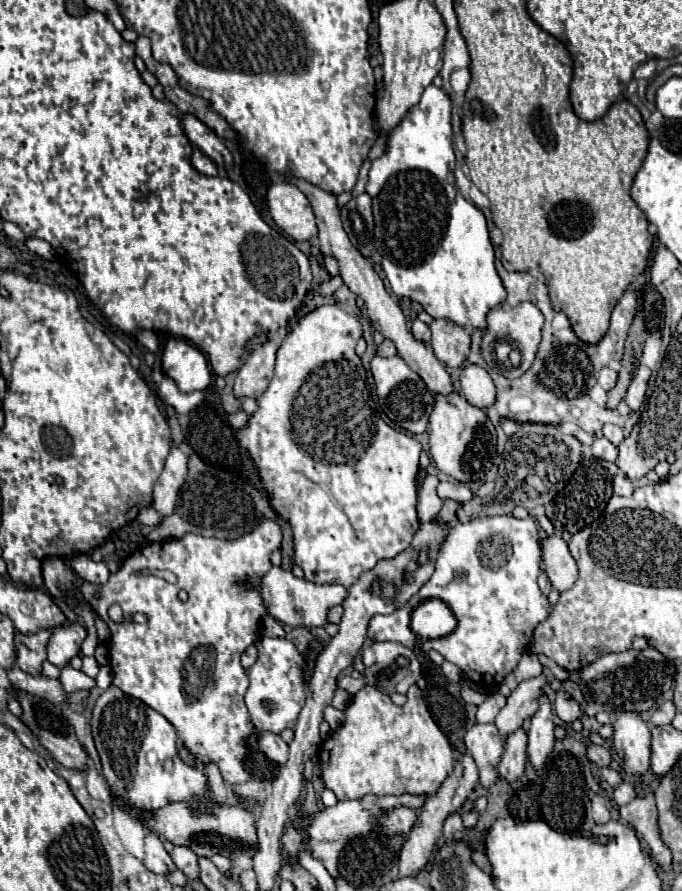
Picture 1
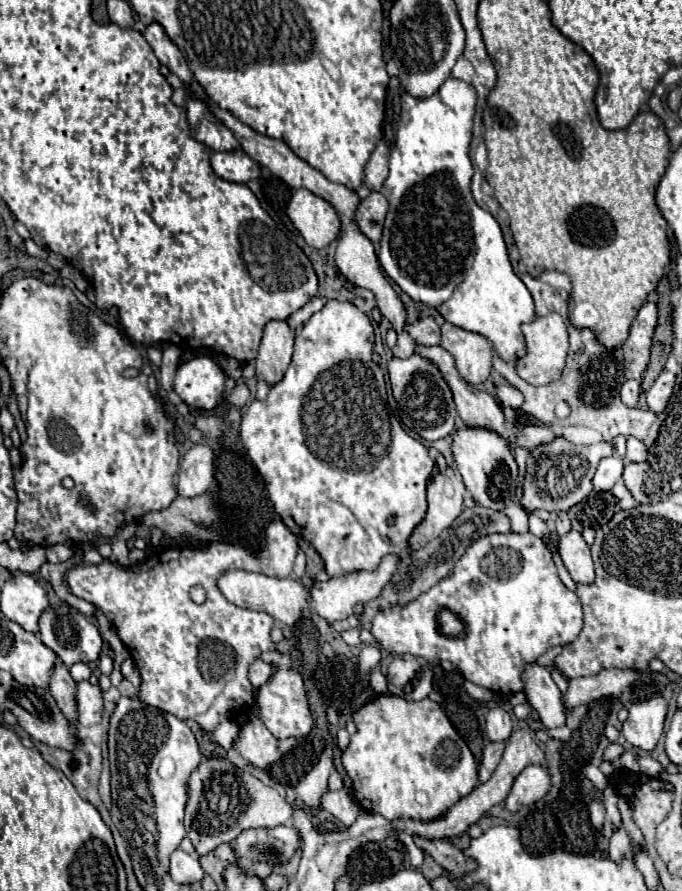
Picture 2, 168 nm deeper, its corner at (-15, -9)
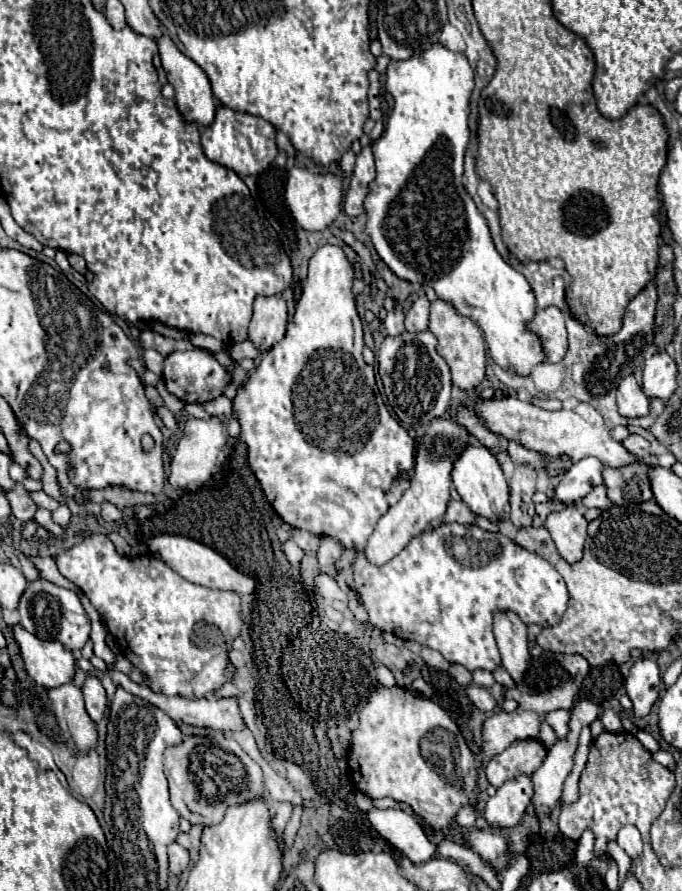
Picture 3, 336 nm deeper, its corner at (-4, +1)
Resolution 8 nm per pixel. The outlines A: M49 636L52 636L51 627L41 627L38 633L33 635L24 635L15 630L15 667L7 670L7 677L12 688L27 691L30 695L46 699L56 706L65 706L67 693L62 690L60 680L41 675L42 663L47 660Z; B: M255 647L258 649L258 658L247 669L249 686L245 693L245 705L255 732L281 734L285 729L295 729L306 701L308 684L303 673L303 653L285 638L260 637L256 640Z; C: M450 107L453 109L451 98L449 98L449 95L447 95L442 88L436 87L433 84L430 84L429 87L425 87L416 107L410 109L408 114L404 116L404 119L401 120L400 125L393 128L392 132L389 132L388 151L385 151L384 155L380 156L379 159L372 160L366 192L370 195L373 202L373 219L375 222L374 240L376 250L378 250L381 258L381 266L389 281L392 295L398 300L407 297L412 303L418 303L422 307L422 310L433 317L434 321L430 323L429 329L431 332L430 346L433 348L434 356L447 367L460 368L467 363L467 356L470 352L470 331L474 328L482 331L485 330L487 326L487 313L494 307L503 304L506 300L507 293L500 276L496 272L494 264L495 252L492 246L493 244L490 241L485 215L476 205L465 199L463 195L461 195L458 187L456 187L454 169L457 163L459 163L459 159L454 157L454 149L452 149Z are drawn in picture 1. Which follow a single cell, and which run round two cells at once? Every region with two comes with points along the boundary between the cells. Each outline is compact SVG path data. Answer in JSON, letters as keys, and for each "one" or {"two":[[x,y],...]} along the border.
{"A":{"two":[[15,666],[30,674],[40,675]]},"B":"one","C":{"two":[[434,319],[439,317],[447,318],[469,331]]}}

